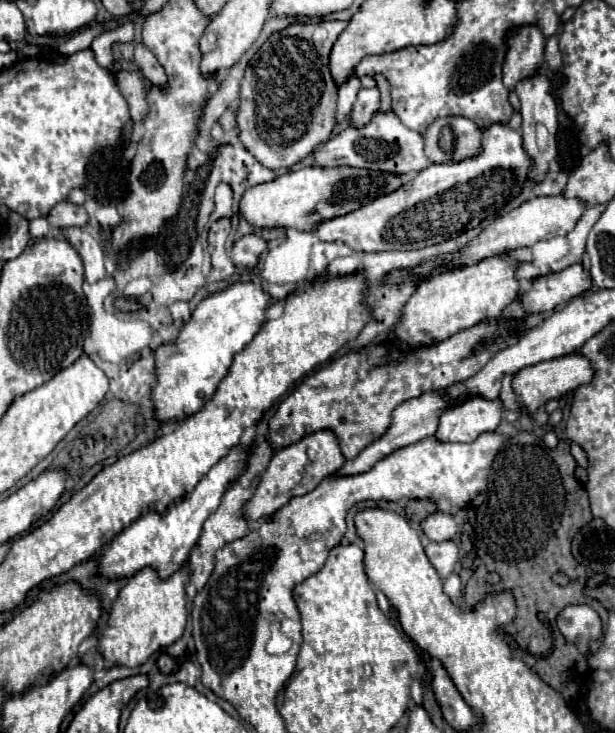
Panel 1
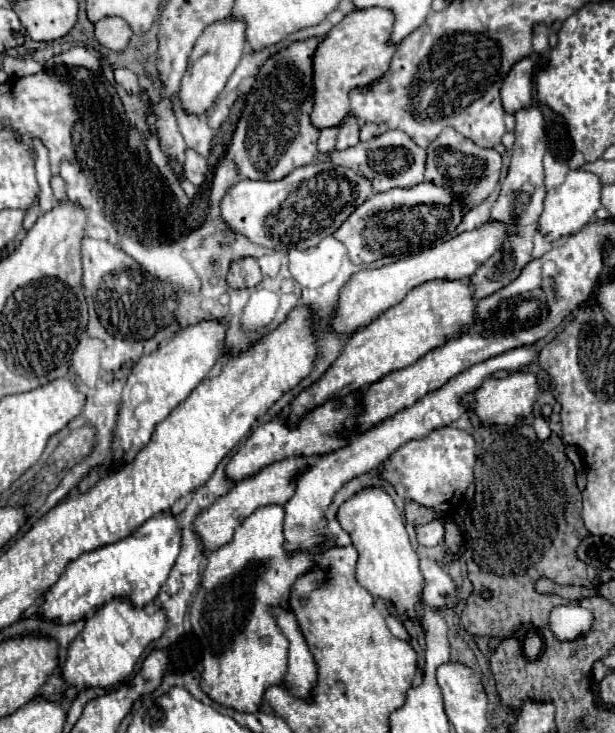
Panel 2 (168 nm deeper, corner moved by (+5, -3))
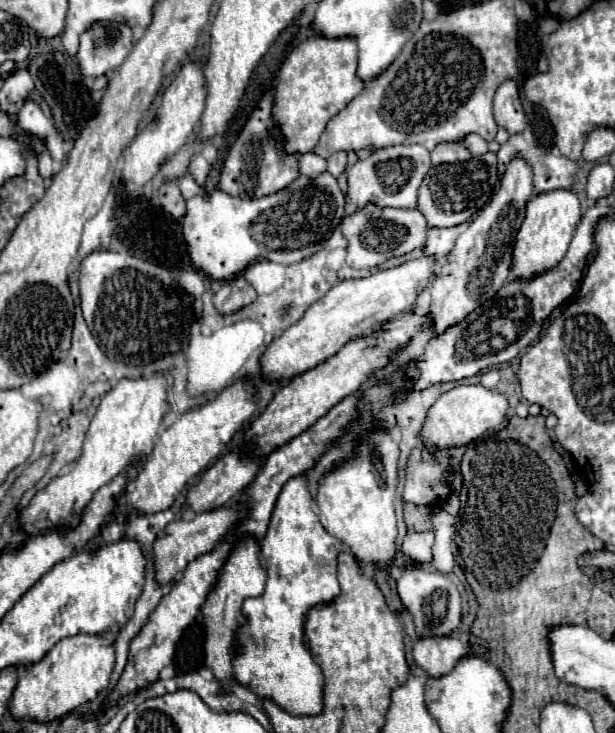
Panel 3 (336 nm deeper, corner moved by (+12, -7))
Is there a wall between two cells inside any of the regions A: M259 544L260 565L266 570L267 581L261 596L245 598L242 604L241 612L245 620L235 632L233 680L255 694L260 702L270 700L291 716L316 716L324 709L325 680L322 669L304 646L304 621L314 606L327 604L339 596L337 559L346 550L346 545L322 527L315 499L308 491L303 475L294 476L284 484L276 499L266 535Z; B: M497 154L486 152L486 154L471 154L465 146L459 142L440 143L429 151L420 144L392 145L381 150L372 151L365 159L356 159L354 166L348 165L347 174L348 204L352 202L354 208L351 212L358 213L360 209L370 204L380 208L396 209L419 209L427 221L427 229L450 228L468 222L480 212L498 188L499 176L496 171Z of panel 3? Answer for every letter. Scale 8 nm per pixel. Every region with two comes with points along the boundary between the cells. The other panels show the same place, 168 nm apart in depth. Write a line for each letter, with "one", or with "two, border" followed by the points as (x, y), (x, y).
A: one
B: two, border (431, 151), (430, 165), (417, 191), (417, 208)

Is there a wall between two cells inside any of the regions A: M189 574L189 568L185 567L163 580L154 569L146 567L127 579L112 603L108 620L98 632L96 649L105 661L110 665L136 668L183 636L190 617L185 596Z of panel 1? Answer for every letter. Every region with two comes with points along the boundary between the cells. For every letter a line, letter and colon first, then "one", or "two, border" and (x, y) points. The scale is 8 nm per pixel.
A: one

